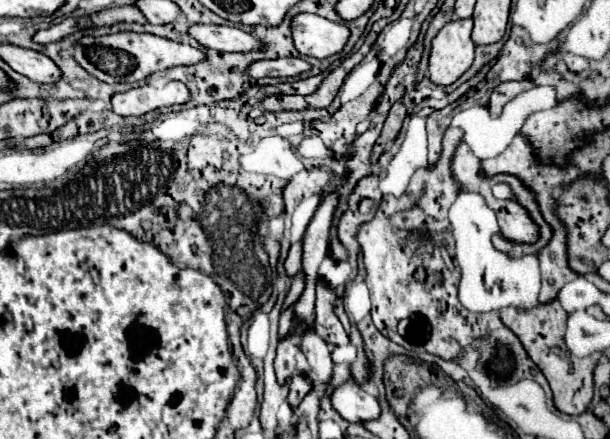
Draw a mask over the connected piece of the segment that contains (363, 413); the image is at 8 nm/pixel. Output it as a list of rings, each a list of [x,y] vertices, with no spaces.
[[[346,380],[330,394],[332,408],[348,422],[364,422],[378,418],[380,404],[374,396],[366,394],[354,380]]]

